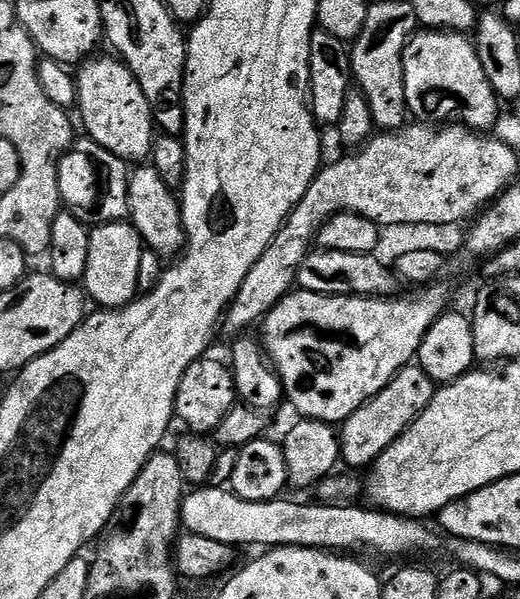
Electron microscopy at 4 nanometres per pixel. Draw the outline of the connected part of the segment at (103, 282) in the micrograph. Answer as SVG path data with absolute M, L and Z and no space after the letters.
M130 221L104 222L91 230L89 240L89 264L85 276L81 279L85 293L99 308L118 308L134 302L140 293L137 284L137 271L141 268L141 256L144 252L143 238Z

